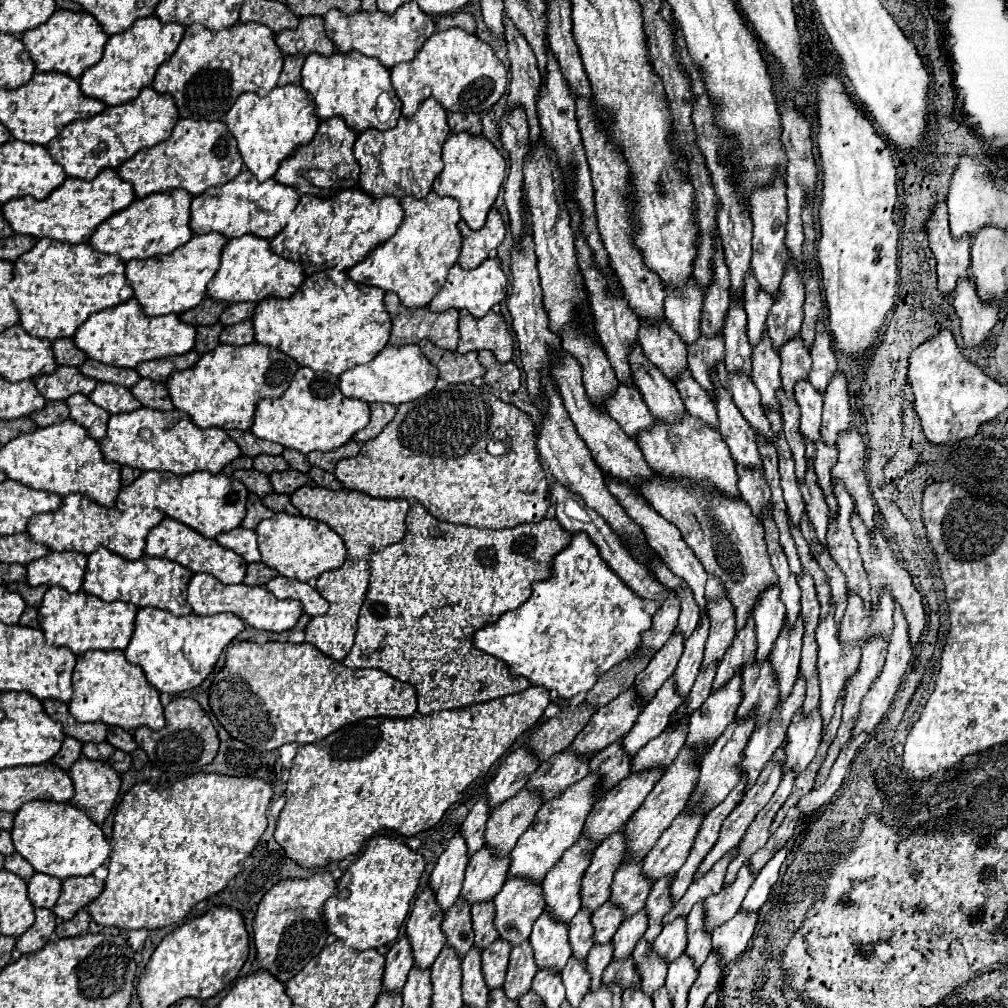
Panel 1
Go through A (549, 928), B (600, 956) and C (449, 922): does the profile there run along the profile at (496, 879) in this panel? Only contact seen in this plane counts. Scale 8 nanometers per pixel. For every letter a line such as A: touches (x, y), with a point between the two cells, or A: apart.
A: apart
B: apart
C: touches (466, 900)

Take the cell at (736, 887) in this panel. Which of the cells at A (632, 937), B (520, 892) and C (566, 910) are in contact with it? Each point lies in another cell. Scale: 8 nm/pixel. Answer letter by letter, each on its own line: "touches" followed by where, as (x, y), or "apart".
A: apart
B: apart
C: apart

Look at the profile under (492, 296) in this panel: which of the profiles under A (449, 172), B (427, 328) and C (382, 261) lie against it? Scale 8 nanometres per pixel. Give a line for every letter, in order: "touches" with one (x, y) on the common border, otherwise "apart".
A: apart
B: touches (442, 311)
C: touches (442, 285)

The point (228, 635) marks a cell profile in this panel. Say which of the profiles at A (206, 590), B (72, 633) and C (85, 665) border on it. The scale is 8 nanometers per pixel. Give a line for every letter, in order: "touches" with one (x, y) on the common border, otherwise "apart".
A: touches (220, 613)
B: touches (133, 629)
C: touches (142, 670)

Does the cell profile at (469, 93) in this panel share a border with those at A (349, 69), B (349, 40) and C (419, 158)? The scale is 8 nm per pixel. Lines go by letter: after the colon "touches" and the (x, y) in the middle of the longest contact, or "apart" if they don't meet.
A: touches (395, 92)
B: touches (416, 53)
C: touches (423, 101)

